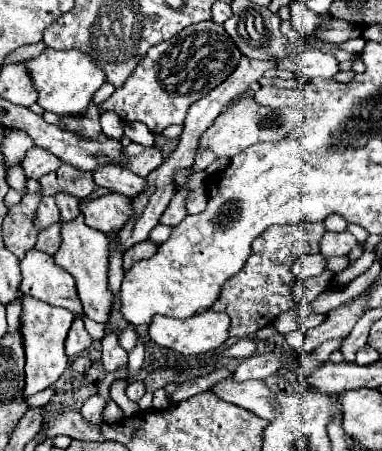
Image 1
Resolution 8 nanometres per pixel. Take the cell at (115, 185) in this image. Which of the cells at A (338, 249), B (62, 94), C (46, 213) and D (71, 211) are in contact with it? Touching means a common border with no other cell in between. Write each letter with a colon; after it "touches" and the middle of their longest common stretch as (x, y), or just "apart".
A: apart
B: apart
C: apart
D: apart

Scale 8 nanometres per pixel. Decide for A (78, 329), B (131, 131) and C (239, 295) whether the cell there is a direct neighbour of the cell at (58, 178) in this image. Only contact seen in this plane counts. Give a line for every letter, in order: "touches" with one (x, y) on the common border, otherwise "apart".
A: apart
B: apart
C: apart

